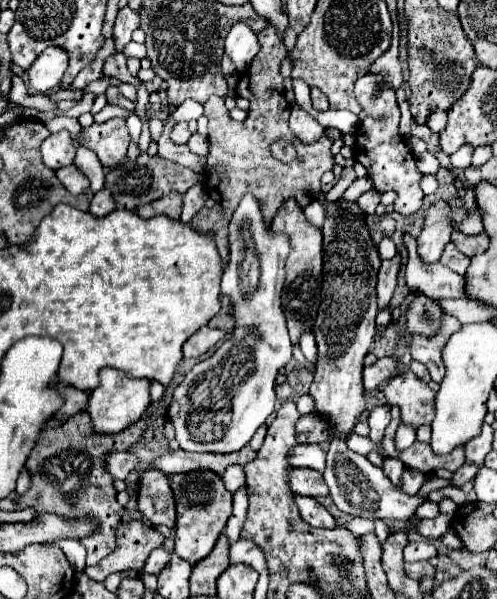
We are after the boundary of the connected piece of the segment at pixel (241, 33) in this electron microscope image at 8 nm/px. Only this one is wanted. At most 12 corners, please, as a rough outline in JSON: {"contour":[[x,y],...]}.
{"contour":[[244,22],[230,28],[224,50],[244,72],[258,54],[256,34]]}

